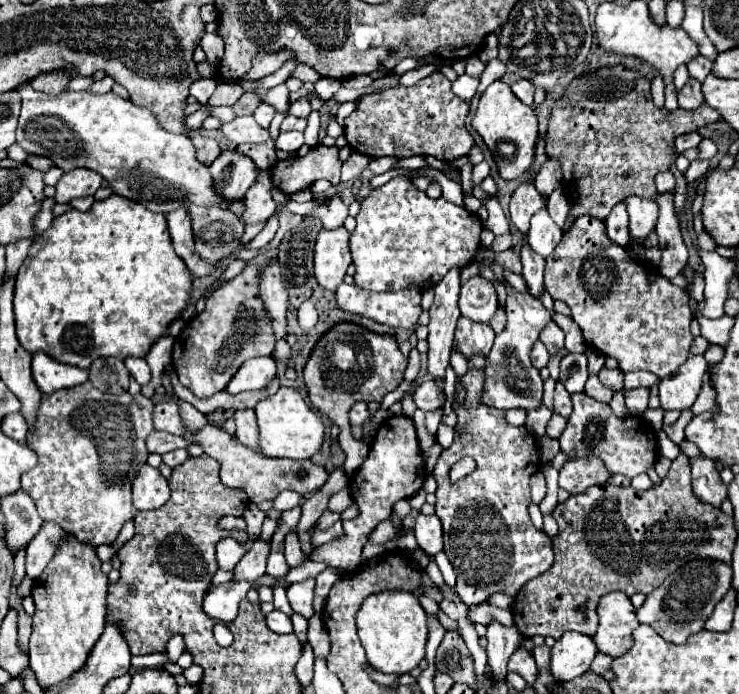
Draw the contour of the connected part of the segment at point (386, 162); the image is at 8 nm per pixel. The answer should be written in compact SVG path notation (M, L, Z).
M386 156L386 158L370 158L368 168L374 174L384 174L386 170L392 170L396 166L396 162L398 162L398 158L390 158L390 156Z

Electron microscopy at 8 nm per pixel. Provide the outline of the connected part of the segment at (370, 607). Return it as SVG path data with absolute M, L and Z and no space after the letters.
M380 592L364 600L356 614L360 642L366 650L366 660L384 674L408 674L424 658L426 646L426 612L418 598L410 592Z

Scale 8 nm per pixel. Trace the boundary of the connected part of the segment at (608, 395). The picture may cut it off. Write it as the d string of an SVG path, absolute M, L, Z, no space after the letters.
M590 374L588 376L588 382L586 382L586 390L584 390L588 396L592 396L594 400L598 400L598 402L610 402L612 400L612 390L608 390L608 388L604 388L602 386L602 382L598 380L598 374Z

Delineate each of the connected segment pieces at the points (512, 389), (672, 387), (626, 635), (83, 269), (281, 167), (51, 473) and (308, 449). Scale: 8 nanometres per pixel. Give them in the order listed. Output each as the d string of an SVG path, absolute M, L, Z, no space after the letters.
M506 286L506 314L508 324L504 332L500 332L494 340L490 354L486 356L484 370L484 392L480 396L480 404L500 408L500 410L536 410L542 404L542 378L538 370L530 362L530 350L538 340L542 328L550 322L550 312L542 306L540 300L532 300L526 292L518 292L512 286Z
M690 356L676 374L662 378L658 384L658 396L664 410L686 410L690 408L700 392L706 376L704 356Z
M610 592L602 596L598 604L598 618L598 632L592 638L598 652L612 658L624 656L634 644L634 628L640 626L630 598L624 592Z
M112 194L106 200L94 202L92 208L88 212L76 212L76 210L68 210L66 214L54 218L52 226L48 230L44 230L42 234L36 236L36 240L30 246L30 258L28 262L20 268L18 276L16 276L16 290L14 290L14 314L16 314L16 334L20 344L32 354L36 350L46 352L50 358L62 362L62 364L70 364L70 366L78 366L78 368L90 368L90 364L98 358L98 356L116 356L120 360L126 360L128 356L138 356L138 358L146 358L148 350L152 348L152 344L166 334L168 326L172 324L172 320L176 320L176 316L186 308L188 300L192 294L192 274L186 268L184 260L174 252L172 248L172 238L166 226L166 216L164 214L156 214L150 212L148 208L144 208L142 204L136 204L124 196Z
M316 146L302 158L280 160L272 166L272 180L286 194L304 190L320 178L326 178L332 184L340 182L340 158L336 146Z
M90 382L42 396L34 432L26 436L26 446L36 452L38 464L22 476L22 488L34 498L40 518L56 522L60 528L72 532L80 542L90 542L94 546L112 544L122 526L128 520L134 520L136 514L130 486L138 468L142 468L148 458L144 440L154 430L152 408L152 400L142 394L132 396L124 392L120 396L108 396L96 390Z
M282 386L274 396L260 400L254 410L256 410L256 418L258 418L258 428L260 428L258 446L264 456L304 460L304 458L312 458L316 452L320 452L322 440L324 440L322 420L308 408L304 398L294 388Z

